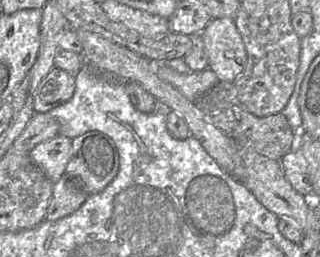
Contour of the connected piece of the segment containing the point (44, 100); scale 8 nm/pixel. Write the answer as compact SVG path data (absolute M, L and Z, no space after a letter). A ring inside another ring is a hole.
M53 68L38 85L33 108L35 113L46 113L67 102L75 91L75 75Z

